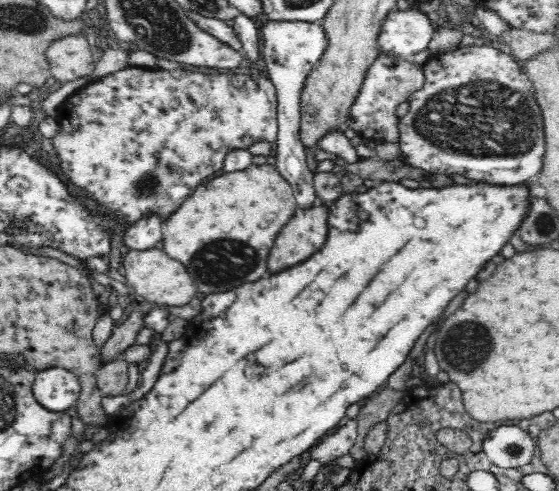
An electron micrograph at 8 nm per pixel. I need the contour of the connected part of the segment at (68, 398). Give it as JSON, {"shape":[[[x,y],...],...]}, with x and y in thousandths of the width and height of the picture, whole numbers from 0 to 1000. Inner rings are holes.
{"shape":[[[89,749],[64,760],[59,807],[91,839],[125,839],[132,833],[145,782],[140,768],[114,749]]]}

